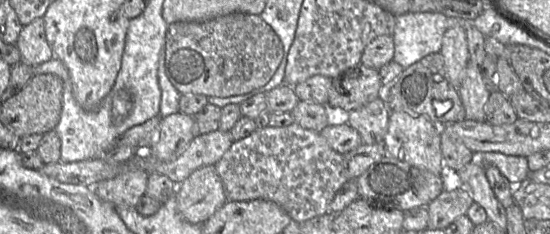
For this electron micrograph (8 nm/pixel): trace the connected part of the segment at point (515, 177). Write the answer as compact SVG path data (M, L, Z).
M500 152L474 153L475 158L484 166L496 166L512 185L525 181L531 173L528 161L523 156L505 155Z

